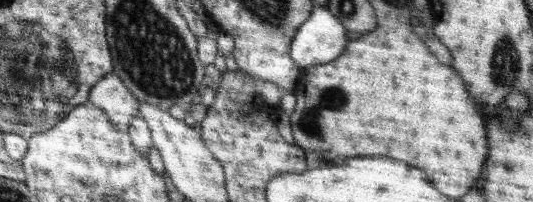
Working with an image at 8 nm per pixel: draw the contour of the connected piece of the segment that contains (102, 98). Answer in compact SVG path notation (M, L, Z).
M109 74L89 92L89 102L105 111L115 129L128 134L133 118L139 116L140 101L123 85L117 75Z

